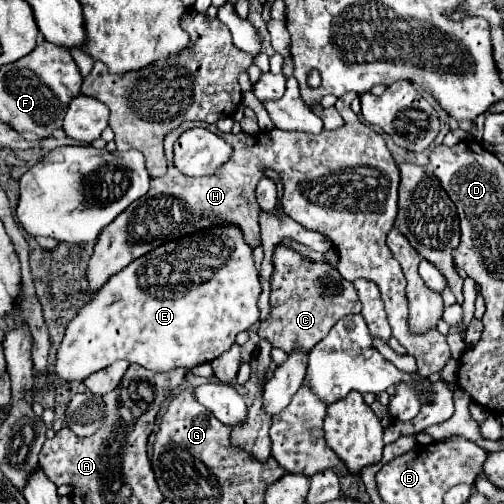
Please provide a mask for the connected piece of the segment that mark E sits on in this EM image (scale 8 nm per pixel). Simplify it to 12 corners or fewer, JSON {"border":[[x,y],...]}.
{"border":[[238,228],[166,242],[74,316],[54,376],[192,370],[258,322]]}

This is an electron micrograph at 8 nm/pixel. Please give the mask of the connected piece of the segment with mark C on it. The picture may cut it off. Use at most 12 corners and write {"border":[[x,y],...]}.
{"border":[[282,244],[258,336],[310,350],[360,312],[352,282]]}

